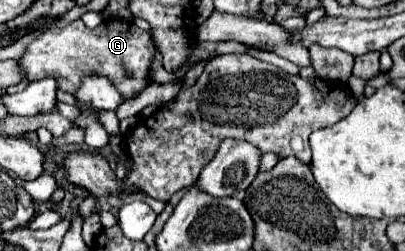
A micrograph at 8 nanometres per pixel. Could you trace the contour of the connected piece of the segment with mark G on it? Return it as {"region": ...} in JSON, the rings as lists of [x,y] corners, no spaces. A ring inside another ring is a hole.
{"region":[[[74,20],[64,28],[48,28],[34,42],[28,44],[18,64],[26,80],[34,82],[44,76],[52,76],[60,90],[76,92],[76,84],[84,72],[104,72],[116,80],[116,88],[124,92],[126,98],[138,96],[148,86],[148,72],[154,58],[152,36],[146,30],[140,30],[136,24],[126,20],[110,20],[102,22],[94,30],[86,28],[82,20]],[[124,68],[132,68],[132,80],[124,76]]]}

